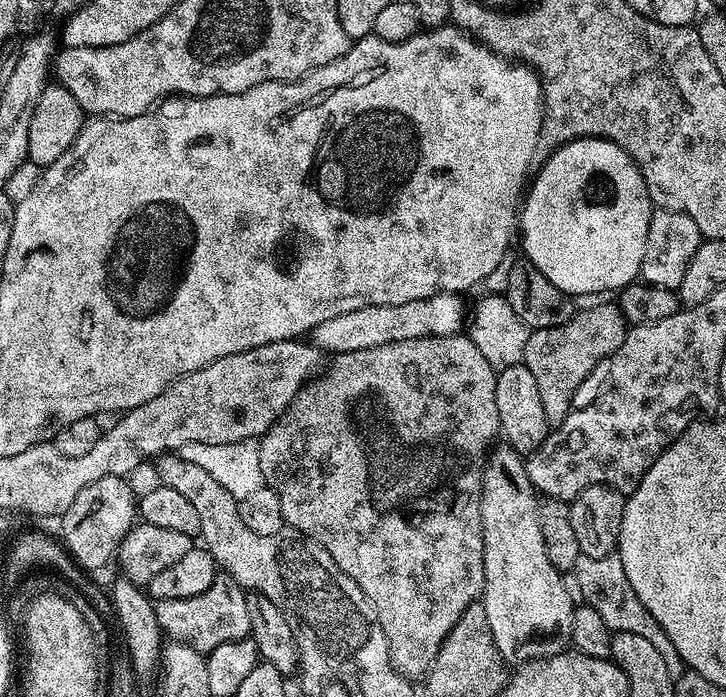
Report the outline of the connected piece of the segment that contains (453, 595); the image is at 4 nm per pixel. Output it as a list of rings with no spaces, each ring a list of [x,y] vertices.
[[[457,334],[455,336],[427,336],[426,338],[410,338],[406,342],[390,342],[384,346],[370,346],[369,349],[354,350],[353,352],[341,352],[331,357],[332,368],[325,367],[322,374],[308,381],[301,388],[300,393],[290,402],[290,406],[275,422],[270,426],[268,433],[259,437],[260,457],[262,458],[262,474],[267,487],[278,494],[278,502],[282,502],[282,518],[289,528],[296,528],[303,536],[309,536],[314,542],[321,544],[327,552],[334,558],[338,570],[342,570],[370,598],[374,610],[378,614],[378,622],[382,622],[382,630],[386,634],[386,642],[390,650],[390,662],[398,671],[409,678],[423,677],[428,668],[434,662],[434,658],[446,634],[458,622],[466,610],[466,606],[477,603],[484,595],[484,535],[482,534],[482,510],[480,509],[480,499],[482,498],[482,482],[484,481],[484,465],[488,459],[489,452],[492,451],[500,436],[500,423],[498,422],[498,402],[494,402],[494,390],[496,389],[497,370],[492,368],[490,362],[486,360],[481,350],[478,350],[468,334]]]

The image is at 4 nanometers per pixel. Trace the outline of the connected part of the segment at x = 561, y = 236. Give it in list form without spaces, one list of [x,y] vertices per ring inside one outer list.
[[[585,136],[559,145],[545,160],[548,161],[540,169],[535,169],[518,212],[518,244],[520,240],[523,255],[538,266],[538,270],[542,270],[546,279],[554,282],[565,297],[615,293],[624,289],[640,275],[642,254],[646,250],[646,230],[650,230],[654,211],[640,167],[626,150],[599,136]]]

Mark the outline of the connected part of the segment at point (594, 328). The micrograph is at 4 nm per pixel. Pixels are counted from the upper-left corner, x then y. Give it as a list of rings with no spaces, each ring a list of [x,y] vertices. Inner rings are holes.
[[[615,303],[596,304],[573,320],[565,319],[553,328],[529,331],[522,363],[534,374],[538,394],[542,398],[542,410],[546,410],[546,422],[550,426],[560,424],[574,407],[572,399],[584,384],[584,379],[603,365],[622,346],[626,321]]]

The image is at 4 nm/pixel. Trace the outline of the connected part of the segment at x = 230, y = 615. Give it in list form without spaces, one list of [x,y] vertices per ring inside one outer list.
[[[218,574],[210,590],[194,594],[194,598],[155,601],[156,617],[161,629],[167,635],[169,632],[169,637],[207,654],[222,646],[222,642],[243,640],[251,633],[248,598],[249,593],[236,579],[227,574]]]

